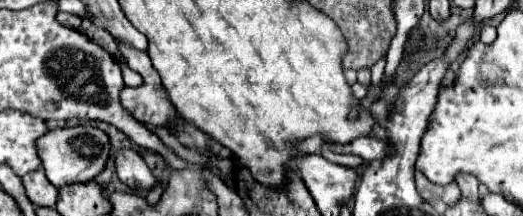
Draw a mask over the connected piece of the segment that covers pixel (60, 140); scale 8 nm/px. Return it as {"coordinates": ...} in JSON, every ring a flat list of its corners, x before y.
{"coordinates":[[90,125,52,129,42,135,42,139,38,139,38,155,52,185,64,187,68,183,88,183,104,171,110,157,110,141,102,129]]}

